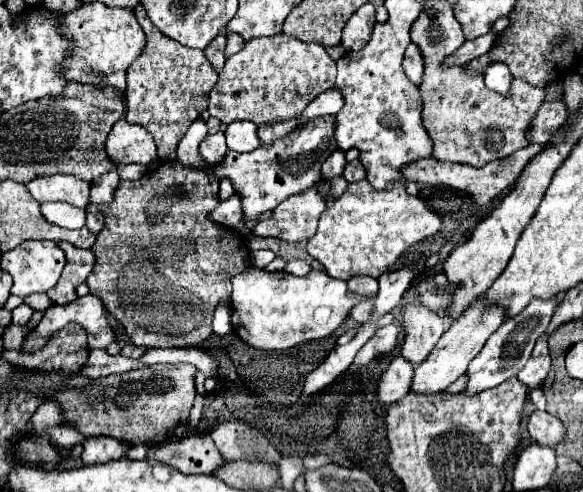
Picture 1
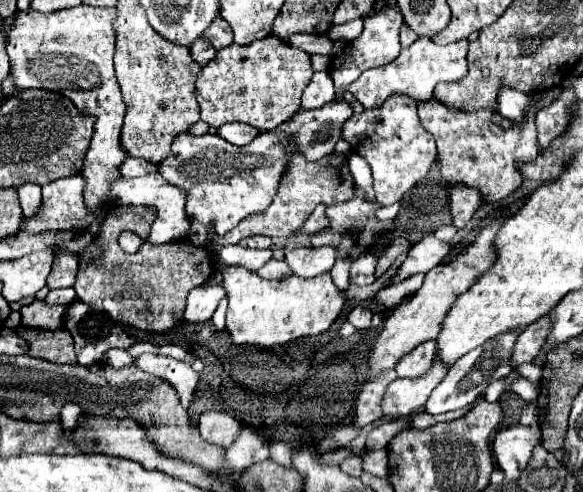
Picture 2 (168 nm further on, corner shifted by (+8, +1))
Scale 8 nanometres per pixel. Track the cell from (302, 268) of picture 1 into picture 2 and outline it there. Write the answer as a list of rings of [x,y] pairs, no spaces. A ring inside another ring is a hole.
[[[301,248],[293,250],[285,256],[287,266],[293,270],[293,274],[303,278],[313,278],[317,274],[329,272],[335,264],[335,252],[331,248]]]

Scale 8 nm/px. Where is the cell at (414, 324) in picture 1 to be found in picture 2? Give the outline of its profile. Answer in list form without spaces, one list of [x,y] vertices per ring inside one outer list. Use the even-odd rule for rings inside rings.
[[[427,340],[425,344],[419,344],[415,350],[411,350],[407,356],[403,356],[397,366],[395,372],[397,376],[405,376],[405,378],[415,378],[423,372],[427,372],[427,368],[431,366],[431,360],[435,356],[435,340]]]

